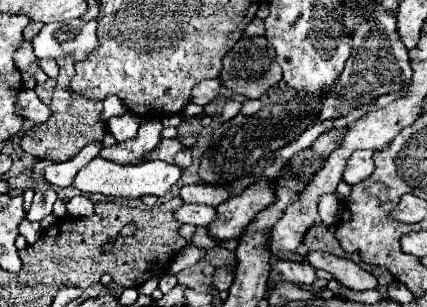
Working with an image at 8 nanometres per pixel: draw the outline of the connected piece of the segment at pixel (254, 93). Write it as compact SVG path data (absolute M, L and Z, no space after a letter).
M264 35L242 37L222 59L222 73L220 73L222 85L240 95L246 95L248 99L260 99L272 85L280 83L280 79L282 79L282 69L276 63L276 51Z

